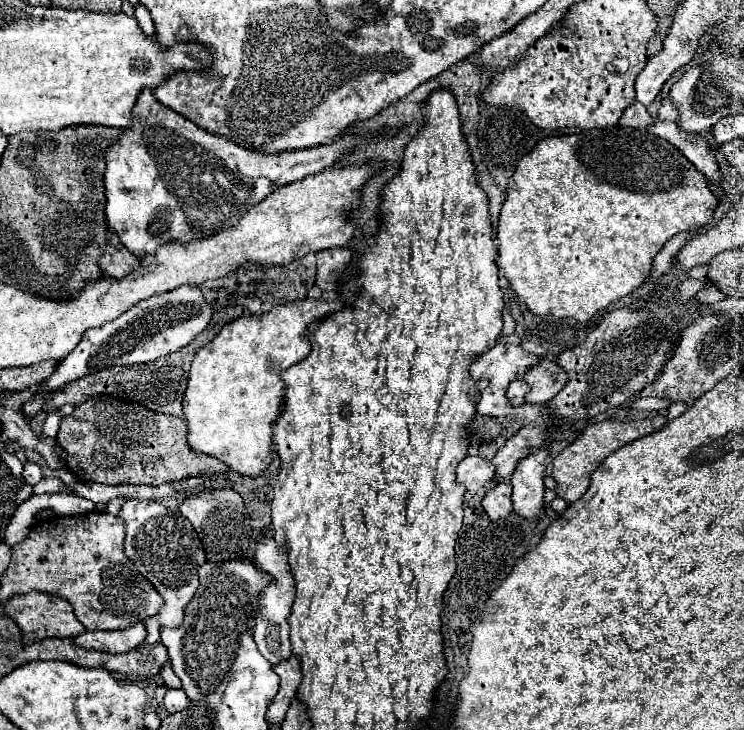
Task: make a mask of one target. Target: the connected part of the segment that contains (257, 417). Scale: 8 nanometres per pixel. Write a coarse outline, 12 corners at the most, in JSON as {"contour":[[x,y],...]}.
{"contour":[[302,299],[242,315],[196,351],[188,445],[242,475],[272,461],[281,372],[308,325]]}

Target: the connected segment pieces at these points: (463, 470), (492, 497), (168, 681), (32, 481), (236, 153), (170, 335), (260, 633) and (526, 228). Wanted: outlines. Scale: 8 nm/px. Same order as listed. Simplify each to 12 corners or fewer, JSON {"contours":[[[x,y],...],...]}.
{"contours":[[[468,455],[456,467],[456,481],[468,493],[494,477],[492,463]],[[498,483],[484,495],[482,507],[492,521],[512,509],[510,483]],[[170,663],[162,667],[160,677],[168,689],[180,689],[182,681],[176,677]],[[32,461],[24,463],[24,479],[36,485],[42,479],[42,469]],[[138,95],[106,151],[134,255],[206,239],[358,145],[260,155]],[[182,285],[88,329],[26,401],[114,365],[150,363],[210,323],[198,287]],[[272,529],[254,563],[270,577],[262,589],[254,641],[278,665],[292,655],[288,615],[294,579],[286,547]],[[546,137],[496,263],[534,315],[588,321],[718,199],[674,145]]]}

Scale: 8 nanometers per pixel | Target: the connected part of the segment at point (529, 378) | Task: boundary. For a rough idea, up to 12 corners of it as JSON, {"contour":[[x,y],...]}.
{"contour":[[542,357],[526,371],[526,403],[546,403],[566,385],[566,371]]}

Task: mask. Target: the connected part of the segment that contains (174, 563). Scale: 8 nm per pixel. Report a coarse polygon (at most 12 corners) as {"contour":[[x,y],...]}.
{"contour":[[130,499],[126,555],[166,601],[144,643],[182,625],[204,547],[164,503]]}

